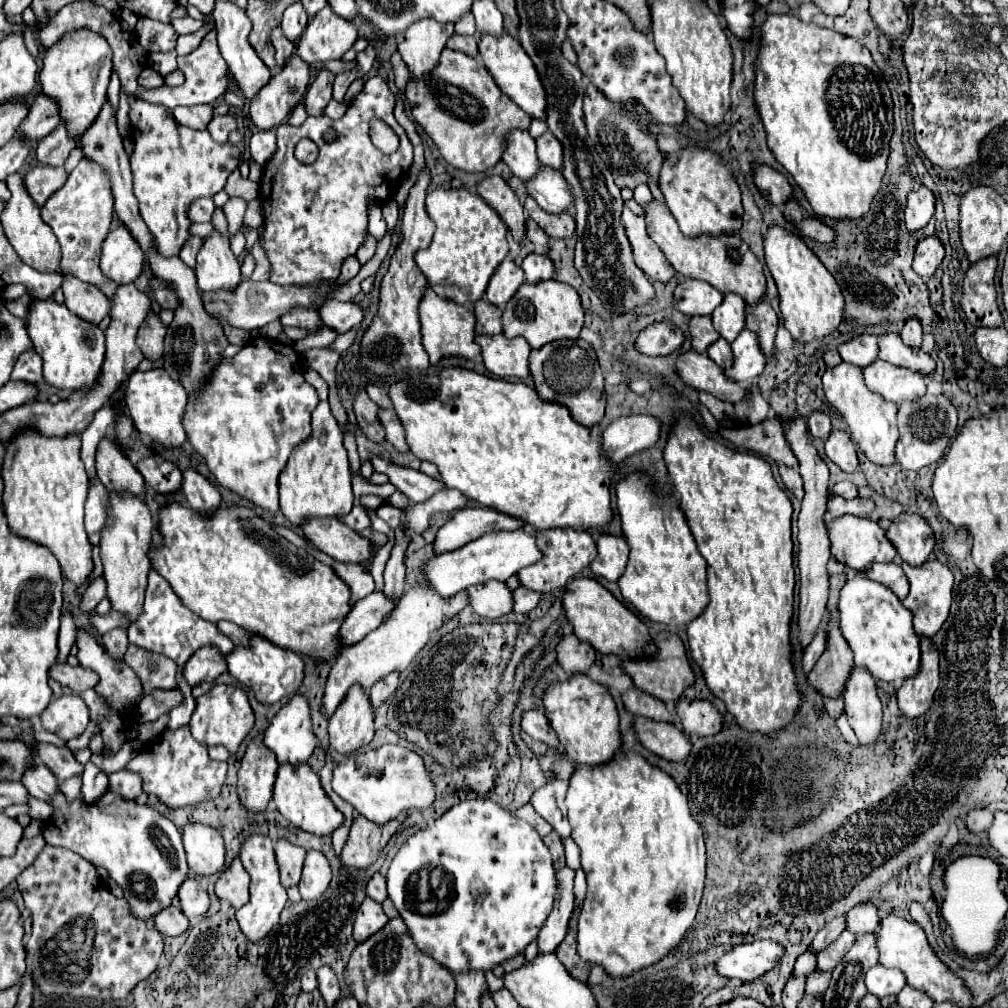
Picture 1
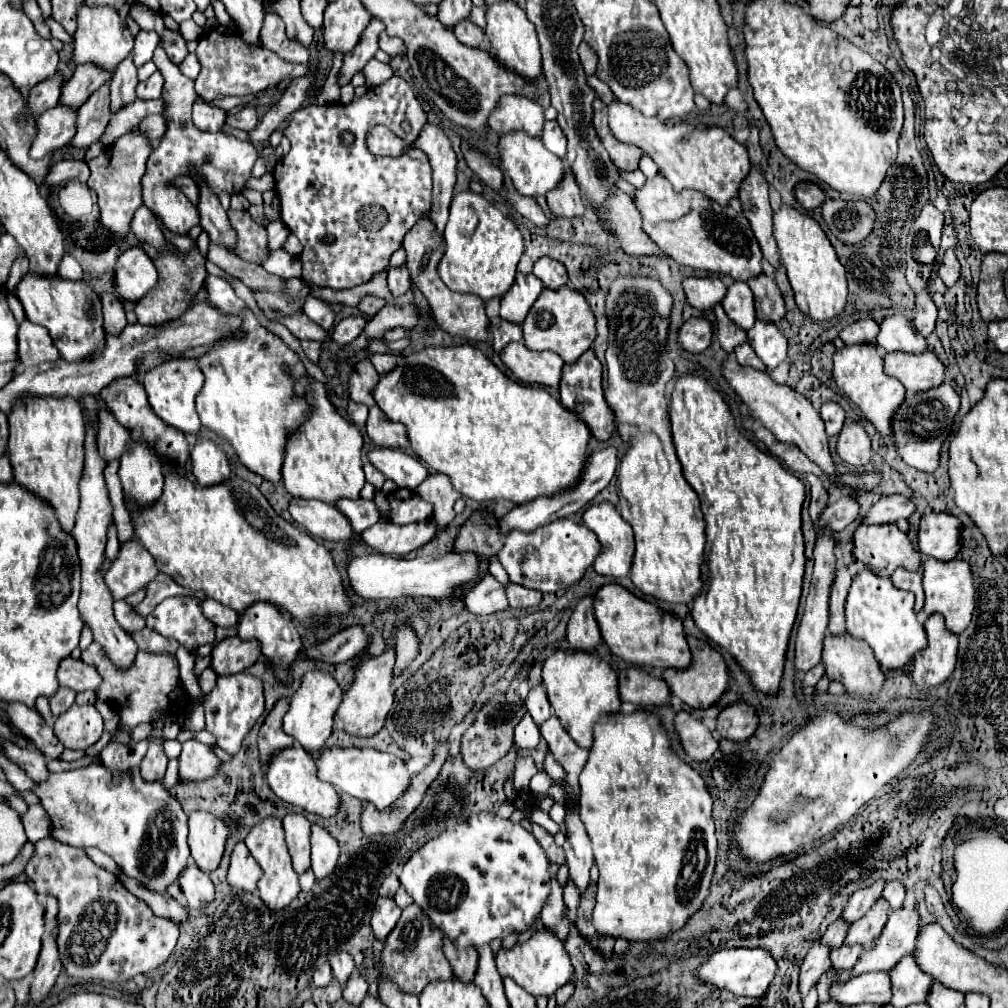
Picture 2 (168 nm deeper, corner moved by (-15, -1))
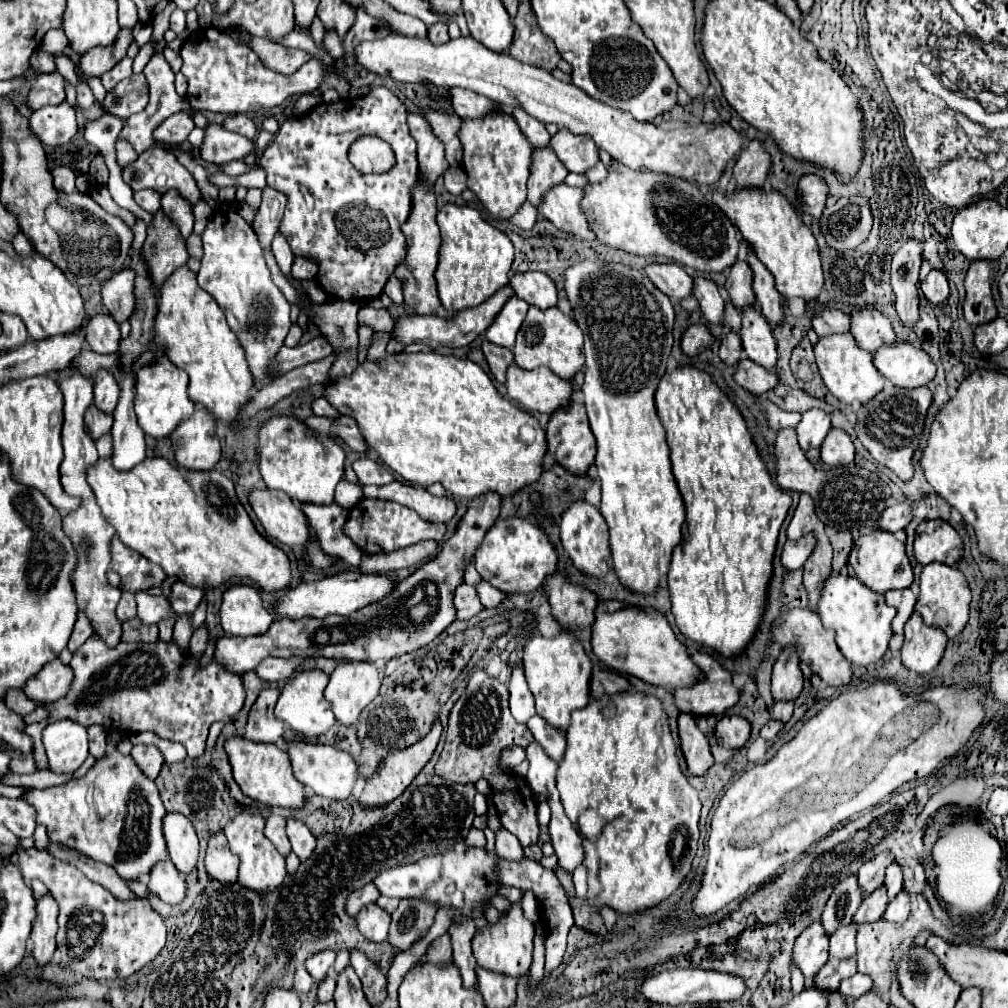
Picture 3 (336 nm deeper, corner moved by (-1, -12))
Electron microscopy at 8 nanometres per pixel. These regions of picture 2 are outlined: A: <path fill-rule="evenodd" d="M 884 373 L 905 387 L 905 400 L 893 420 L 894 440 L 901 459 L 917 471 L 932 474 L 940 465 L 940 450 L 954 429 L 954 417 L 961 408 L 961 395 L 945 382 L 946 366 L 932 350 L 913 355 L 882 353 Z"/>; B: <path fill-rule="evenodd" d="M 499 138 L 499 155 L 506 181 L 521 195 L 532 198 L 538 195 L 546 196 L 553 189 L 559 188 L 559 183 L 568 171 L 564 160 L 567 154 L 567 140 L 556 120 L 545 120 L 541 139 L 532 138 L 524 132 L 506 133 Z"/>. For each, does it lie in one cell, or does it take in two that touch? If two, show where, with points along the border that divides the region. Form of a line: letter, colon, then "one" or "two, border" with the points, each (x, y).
A: two, border (944, 382), (924, 392), (906, 394)
B: two, border (541, 139), (541, 142), (551, 152), (563, 159)

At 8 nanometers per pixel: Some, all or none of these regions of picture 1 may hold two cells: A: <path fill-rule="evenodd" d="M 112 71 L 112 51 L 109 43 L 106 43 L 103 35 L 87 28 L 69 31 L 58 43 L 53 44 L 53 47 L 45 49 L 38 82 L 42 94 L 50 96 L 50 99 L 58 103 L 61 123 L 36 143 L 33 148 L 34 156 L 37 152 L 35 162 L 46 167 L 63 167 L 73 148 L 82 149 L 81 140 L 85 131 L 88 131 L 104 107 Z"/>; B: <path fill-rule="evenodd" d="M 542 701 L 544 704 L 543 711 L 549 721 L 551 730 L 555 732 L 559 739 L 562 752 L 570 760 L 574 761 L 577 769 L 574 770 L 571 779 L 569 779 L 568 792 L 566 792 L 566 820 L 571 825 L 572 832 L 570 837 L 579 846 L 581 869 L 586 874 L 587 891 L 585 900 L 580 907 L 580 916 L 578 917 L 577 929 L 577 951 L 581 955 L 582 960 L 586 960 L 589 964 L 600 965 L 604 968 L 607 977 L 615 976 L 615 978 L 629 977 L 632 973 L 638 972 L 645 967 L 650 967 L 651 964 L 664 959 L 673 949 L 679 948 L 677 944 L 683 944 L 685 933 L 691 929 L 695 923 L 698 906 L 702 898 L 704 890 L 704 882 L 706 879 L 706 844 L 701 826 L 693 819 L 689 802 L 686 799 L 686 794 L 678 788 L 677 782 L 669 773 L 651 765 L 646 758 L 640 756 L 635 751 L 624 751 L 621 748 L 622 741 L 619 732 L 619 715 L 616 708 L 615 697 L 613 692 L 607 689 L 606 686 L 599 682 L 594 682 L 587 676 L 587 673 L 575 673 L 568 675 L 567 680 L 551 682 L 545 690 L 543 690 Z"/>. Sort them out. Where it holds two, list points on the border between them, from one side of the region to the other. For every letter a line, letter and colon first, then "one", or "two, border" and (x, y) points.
A: two, border (61, 123), (64, 124), (68, 136), (76, 146)
B: two, border (621, 748), (605, 763), (580, 764), (577, 766)

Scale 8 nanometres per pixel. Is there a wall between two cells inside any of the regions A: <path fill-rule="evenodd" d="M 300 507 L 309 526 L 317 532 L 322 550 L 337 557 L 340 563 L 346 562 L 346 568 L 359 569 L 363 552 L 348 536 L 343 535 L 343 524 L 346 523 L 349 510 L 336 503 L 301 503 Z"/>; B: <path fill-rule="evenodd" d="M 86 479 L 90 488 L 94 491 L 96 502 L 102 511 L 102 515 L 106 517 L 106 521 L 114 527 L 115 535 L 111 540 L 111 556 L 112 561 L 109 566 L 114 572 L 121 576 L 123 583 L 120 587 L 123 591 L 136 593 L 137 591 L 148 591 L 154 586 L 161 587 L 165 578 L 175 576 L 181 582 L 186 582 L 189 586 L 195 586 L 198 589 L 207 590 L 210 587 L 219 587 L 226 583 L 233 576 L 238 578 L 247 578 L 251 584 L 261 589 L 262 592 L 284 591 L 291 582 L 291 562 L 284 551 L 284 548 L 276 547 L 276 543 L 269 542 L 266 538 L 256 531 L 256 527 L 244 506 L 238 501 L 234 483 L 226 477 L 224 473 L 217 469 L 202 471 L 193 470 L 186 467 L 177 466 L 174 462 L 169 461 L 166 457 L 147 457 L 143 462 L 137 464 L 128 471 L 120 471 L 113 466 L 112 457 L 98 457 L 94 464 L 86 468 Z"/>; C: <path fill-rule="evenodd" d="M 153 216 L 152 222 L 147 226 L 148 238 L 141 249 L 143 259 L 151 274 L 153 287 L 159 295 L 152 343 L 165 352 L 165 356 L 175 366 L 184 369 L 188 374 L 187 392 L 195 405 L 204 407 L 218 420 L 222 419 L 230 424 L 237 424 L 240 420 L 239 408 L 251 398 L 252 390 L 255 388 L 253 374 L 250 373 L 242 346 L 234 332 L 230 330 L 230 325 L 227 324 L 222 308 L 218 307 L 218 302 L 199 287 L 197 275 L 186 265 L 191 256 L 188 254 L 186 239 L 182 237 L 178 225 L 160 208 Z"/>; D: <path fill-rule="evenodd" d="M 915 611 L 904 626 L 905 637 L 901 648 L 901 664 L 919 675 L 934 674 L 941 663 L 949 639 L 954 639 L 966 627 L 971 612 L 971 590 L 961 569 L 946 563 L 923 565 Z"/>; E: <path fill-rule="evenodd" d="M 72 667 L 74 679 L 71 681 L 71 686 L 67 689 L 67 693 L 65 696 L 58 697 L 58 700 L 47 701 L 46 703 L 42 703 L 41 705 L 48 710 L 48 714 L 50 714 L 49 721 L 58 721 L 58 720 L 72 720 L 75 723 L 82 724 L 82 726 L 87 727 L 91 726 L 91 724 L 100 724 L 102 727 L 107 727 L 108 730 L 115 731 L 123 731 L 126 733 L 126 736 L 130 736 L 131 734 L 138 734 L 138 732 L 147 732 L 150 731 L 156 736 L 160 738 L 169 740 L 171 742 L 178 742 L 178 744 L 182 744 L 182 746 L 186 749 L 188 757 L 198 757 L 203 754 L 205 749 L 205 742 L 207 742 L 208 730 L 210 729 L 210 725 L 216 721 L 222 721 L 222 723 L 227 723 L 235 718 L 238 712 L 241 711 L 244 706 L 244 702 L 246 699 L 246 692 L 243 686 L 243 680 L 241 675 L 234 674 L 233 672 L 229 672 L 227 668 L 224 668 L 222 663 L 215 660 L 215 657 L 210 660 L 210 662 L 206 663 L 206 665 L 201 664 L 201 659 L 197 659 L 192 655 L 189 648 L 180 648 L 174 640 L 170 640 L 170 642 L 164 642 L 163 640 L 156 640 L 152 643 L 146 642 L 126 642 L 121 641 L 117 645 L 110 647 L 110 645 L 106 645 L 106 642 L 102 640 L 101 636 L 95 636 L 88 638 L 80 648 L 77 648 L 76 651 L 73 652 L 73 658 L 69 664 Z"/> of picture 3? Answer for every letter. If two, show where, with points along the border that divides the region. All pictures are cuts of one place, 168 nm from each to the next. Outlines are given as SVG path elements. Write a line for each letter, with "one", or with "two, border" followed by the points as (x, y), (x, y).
A: one
B: two, border (115, 535), (128, 547), (155, 563), (166, 577)
C: two, border (185, 265), (180, 265), (161, 284), (160, 289), (157, 291)
D: two, border (914, 611), (926, 623), (937, 625), (949, 638)
E: one

